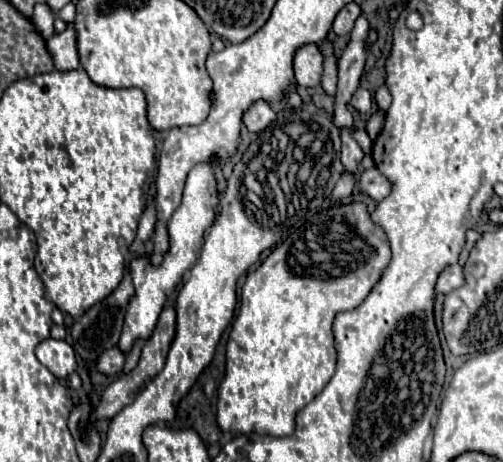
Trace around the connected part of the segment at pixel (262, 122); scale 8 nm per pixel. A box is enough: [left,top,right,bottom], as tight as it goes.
[243,100,275,132]

